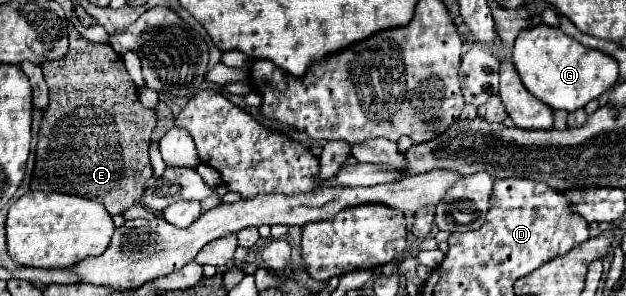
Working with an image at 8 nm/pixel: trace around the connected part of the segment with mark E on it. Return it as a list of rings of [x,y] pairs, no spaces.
[[[69,23],[69,51],[57,61],[45,61],[43,75],[49,85],[49,105],[43,111],[41,131],[37,141],[37,159],[31,177],[31,191],[57,191],[71,193],[85,199],[97,199],[105,205],[111,215],[121,215],[133,207],[143,191],[145,183],[151,179],[153,169],[149,163],[147,147],[151,141],[151,131],[157,123],[155,113],[141,105],[137,97],[137,87],[123,67],[123,59],[107,43],[91,43],[83,39],[77,29]]]

